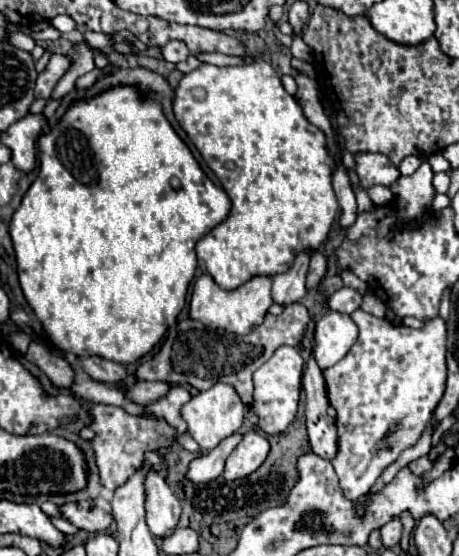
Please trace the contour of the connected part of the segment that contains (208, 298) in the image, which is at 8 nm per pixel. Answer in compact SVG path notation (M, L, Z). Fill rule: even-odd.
M204 273L196 279L196 291L192 289L190 317L212 329L224 329L236 335L244 335L256 329L256 325L260 325L270 305L272 305L272 279L270 277L252 277L240 289L224 291L214 283L214 279L208 273Z

